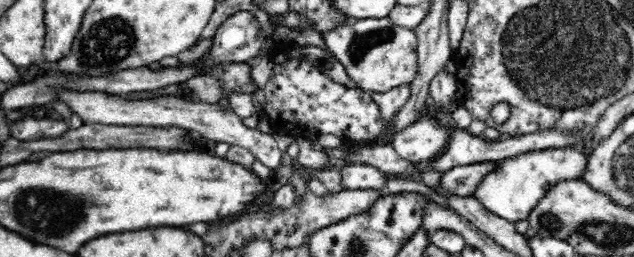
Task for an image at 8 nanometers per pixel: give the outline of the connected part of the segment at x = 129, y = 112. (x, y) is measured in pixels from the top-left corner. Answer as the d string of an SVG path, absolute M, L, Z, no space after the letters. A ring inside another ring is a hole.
M67 89L58 93L57 100L65 102L69 109L77 113L83 120L83 124L175 126L188 129L204 139L215 140L217 143L227 142L230 145L242 146L249 150L257 160L268 166L272 172L282 160L286 159L286 156L281 154L281 149L279 149L279 145L271 133L263 133L255 128L247 128L229 106L186 100L177 95L129 101L120 96L109 95L105 92L77 92L67 91Z

